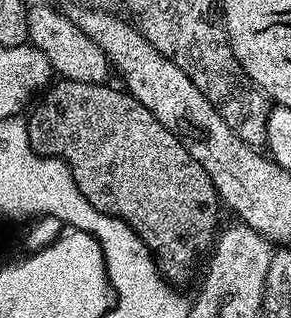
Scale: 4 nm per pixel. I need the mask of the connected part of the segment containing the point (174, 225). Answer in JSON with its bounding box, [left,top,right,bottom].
[27,79,222,285]

